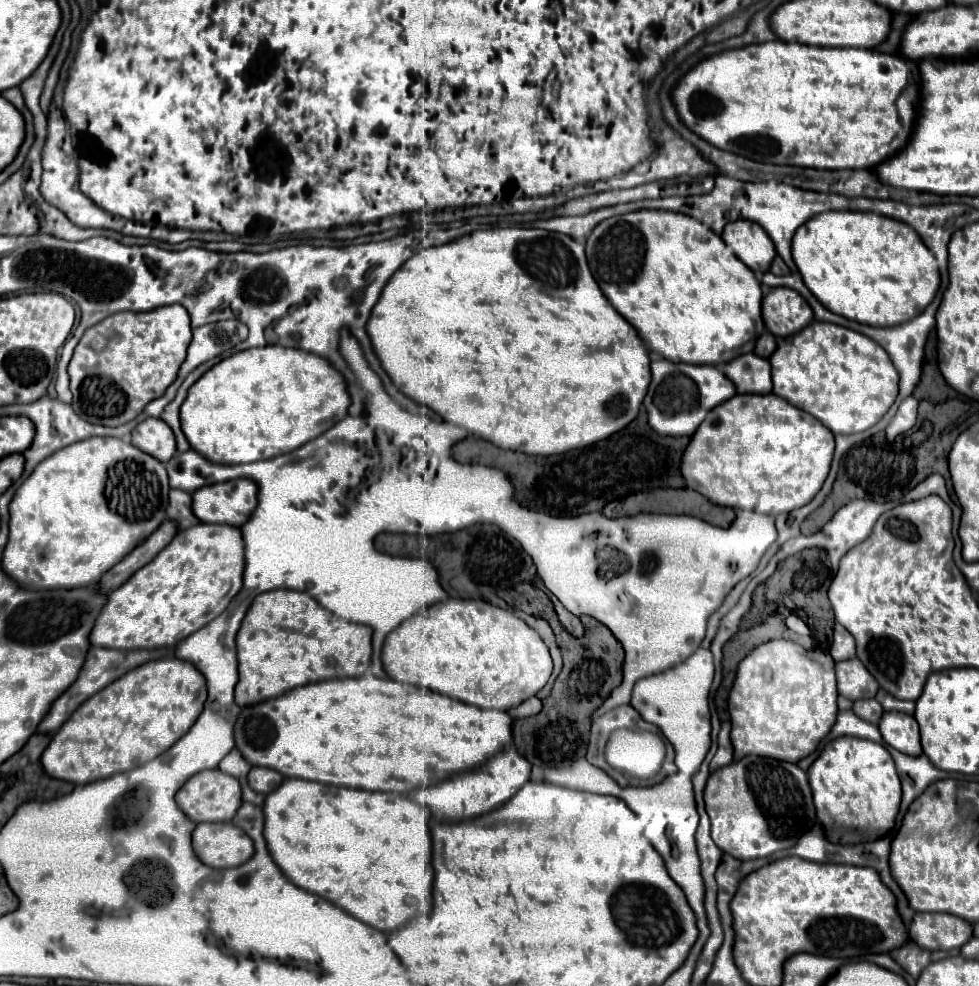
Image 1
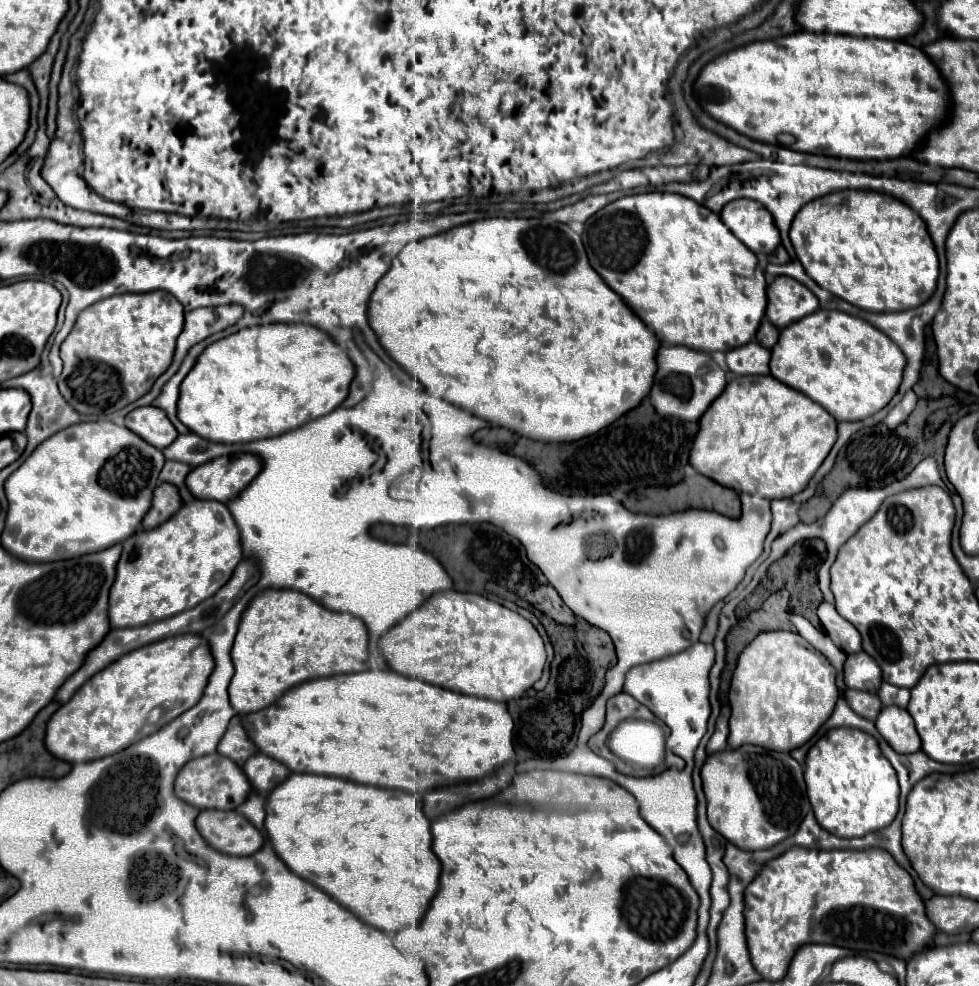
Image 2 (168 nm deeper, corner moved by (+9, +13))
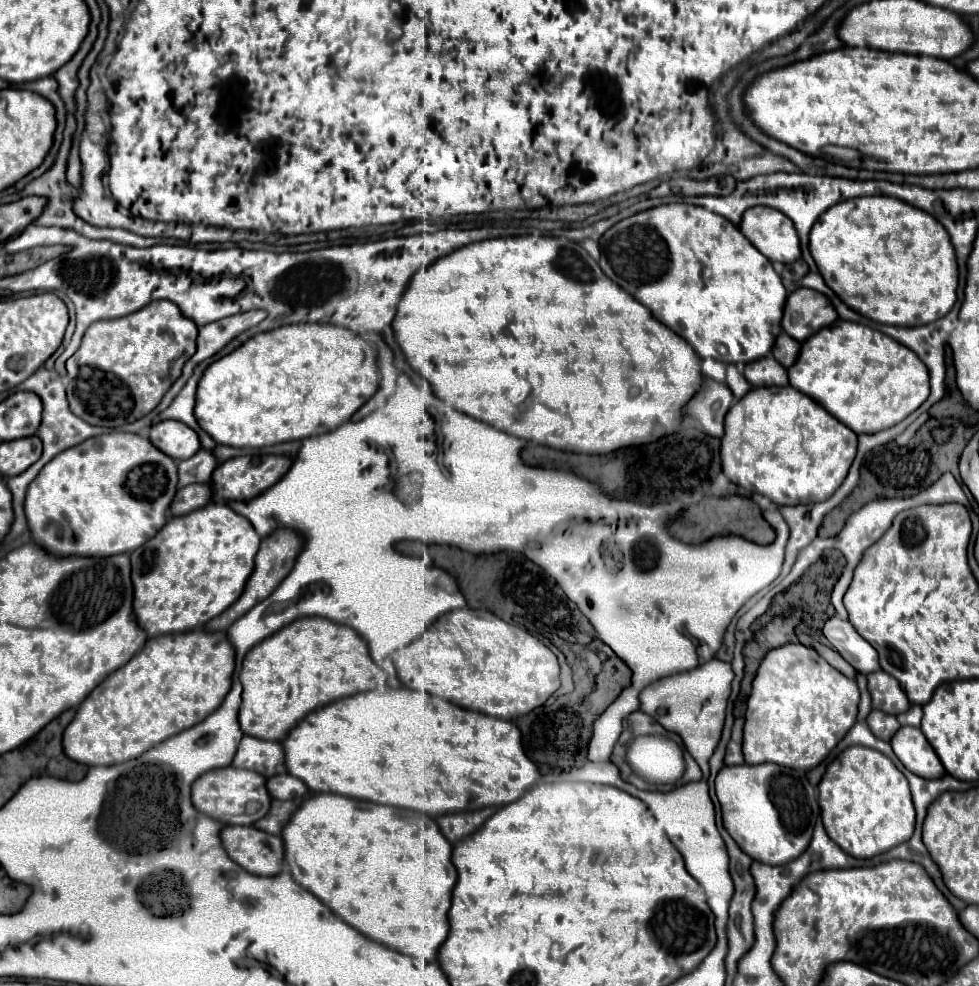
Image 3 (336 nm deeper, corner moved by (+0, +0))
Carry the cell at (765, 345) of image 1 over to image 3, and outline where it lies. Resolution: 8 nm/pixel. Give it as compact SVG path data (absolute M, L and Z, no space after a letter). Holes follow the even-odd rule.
M782 333L782 335L776 339L776 345L774 345L774 349L772 349L772 355L776 357L776 361L780 361L780 365L784 365L786 369L796 363L798 353L800 353L800 341L788 337L786 333Z

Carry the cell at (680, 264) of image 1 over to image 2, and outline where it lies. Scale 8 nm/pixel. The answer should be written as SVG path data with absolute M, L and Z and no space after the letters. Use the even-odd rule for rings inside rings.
M649 192L649 194L635 194L635 196L619 198L619 200L611 202L611 204L607 204L605 208L601 208L599 212L595 212L585 222L583 244L585 244L585 250L587 250L587 256L589 256L589 262L591 262L593 270L605 280L605 284L613 292L617 292L623 298L623 302L647 324L647 328L651 328L651 332L661 342L681 344L681 346L703 350L703 352L715 352L715 350L727 352L727 350L737 348L739 344L747 344L755 336L755 332L759 328L759 322L761 322L761 318L765 314L765 306L767 306L765 274L759 268L759 262L757 262L755 254L751 254L751 250L731 234L731 230L721 222L719 214L713 214L711 210L695 204L693 200L687 200L685 196L671 194L671 192Z

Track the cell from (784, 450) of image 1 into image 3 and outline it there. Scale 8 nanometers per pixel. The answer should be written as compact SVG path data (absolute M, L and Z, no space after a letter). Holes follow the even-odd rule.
M756 387L750 389L740 401L736 401L726 413L724 421L726 433L722 437L720 457L722 471L740 485L742 491L752 491L752 499L758 504L768 521L770 511L778 511L779 506L820 503L828 499L844 481L858 447L858 435L822 409L812 397L786 387Z

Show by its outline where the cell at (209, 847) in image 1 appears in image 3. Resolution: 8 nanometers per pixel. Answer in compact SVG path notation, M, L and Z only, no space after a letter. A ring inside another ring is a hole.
M224 827L222 843L230 859L252 875L272 877L282 869L284 847L278 835L270 835L256 827Z

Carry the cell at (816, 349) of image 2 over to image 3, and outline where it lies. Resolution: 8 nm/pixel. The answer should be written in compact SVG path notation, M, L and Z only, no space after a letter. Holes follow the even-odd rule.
M838 319L802 343L800 357L788 369L790 385L818 401L854 433L878 433L914 413L930 395L928 367L896 339L862 323Z

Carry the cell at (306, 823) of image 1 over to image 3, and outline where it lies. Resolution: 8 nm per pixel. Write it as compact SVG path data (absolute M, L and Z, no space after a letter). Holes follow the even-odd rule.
M314 795L310 797L288 821L288 825L282 831L282 841L284 841L284 849L286 849L286 863L290 865L290 873L292 877L310 893L314 893L320 901L324 901L326 907L330 907L342 921L348 921L348 925L356 927L362 935L366 935L372 941L378 941L390 949L396 949L398 953L404 955L412 955L416 959L422 961L436 961L438 949L440 945L446 941L448 931L450 931L450 923L448 923L448 909L450 909L450 901L452 901L452 889L456 885L458 873L456 867L452 865L452 845L446 841L446 837L440 833L438 825L434 819L430 819L425 814L418 814L413 811L401 810L400 808L386 807L386 805L376 805L376 803L368 803L368 801L358 801L358 799L350 799L344 795Z

